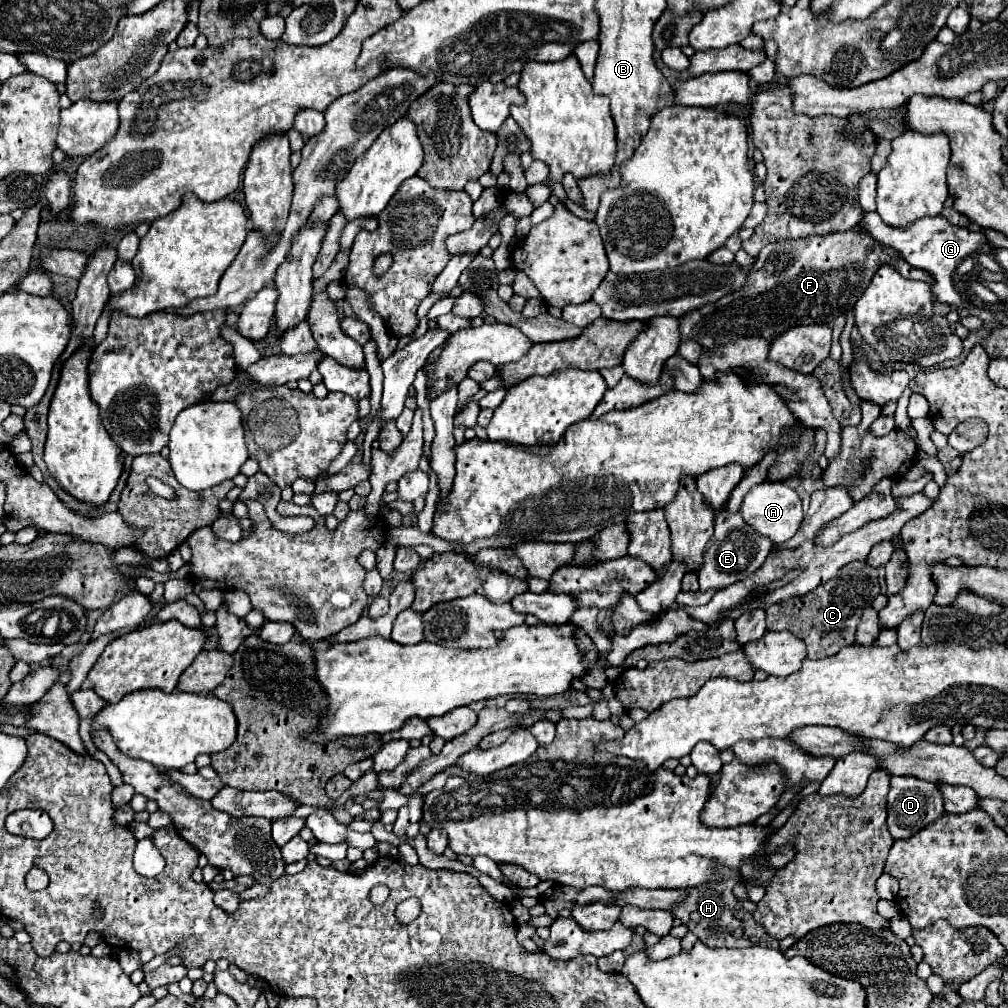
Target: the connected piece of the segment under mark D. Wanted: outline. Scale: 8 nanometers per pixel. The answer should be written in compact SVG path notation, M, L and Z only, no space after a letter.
M893 777L891 779L887 811L889 811L887 825L895 839L905 839L905 837L911 837L913 833L919 833L925 825L933 823L937 817L941 817L945 813L943 797L941 797L937 785L929 783L929 781L921 781L917 777Z

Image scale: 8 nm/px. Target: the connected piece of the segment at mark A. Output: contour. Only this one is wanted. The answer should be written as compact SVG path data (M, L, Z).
M765 481L761 485L755 485L745 495L745 499L739 507L739 513L743 515L743 519L749 527L753 527L759 535L769 537L775 545L791 539L803 521L803 509L801 509L799 495L781 481Z

